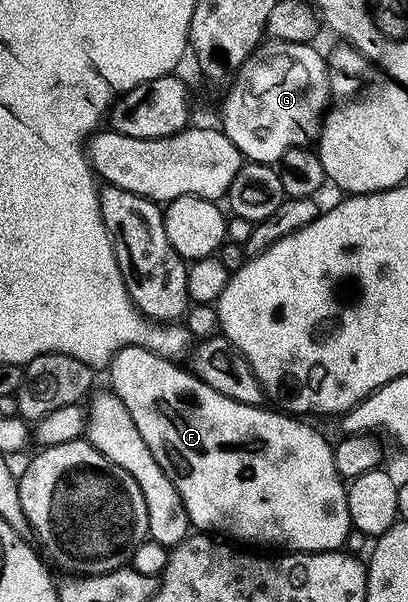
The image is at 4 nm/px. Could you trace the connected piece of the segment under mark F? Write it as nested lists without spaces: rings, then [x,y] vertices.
[[[136,344],[123,348],[117,356],[112,357],[110,369],[112,368],[111,391],[116,393],[118,398],[130,410],[130,418],[134,418],[134,426],[138,434],[142,434],[142,442],[154,454],[154,462],[162,466],[164,473],[174,484],[174,490],[182,498],[182,506],[186,510],[191,527],[196,530],[207,530],[212,534],[223,534],[225,537],[236,540],[249,540],[252,544],[273,544],[273,549],[287,550],[289,553],[294,552],[335,552],[343,549],[348,540],[348,532],[353,531],[350,510],[348,509],[348,489],[346,487],[345,477],[341,476],[338,466],[336,465],[336,453],[333,445],[328,445],[328,440],[316,428],[311,428],[311,423],[305,422],[300,418],[293,418],[280,410],[273,410],[268,406],[259,404],[243,404],[226,394],[218,394],[206,382],[202,382],[191,371],[183,372],[179,363],[172,363],[163,360],[148,348],[140,348]]]

